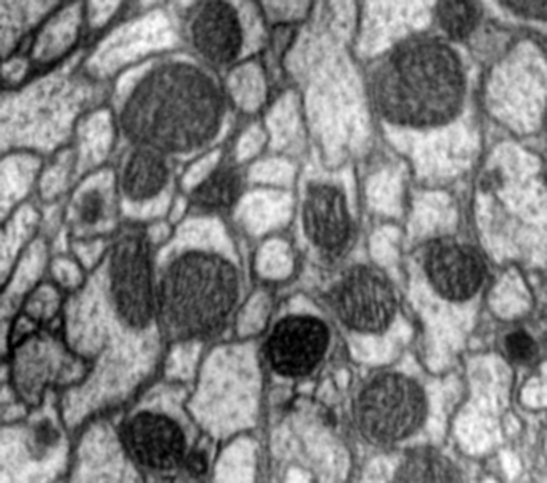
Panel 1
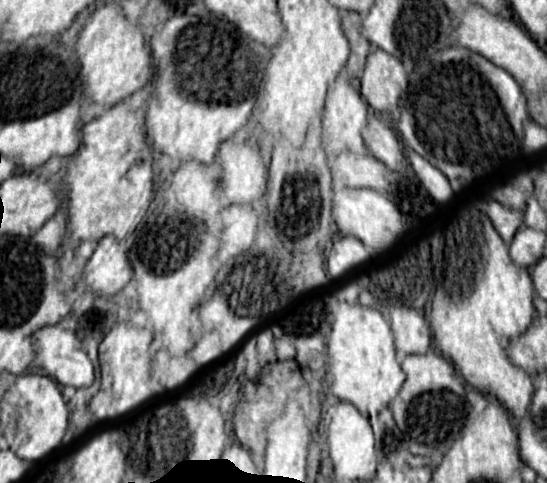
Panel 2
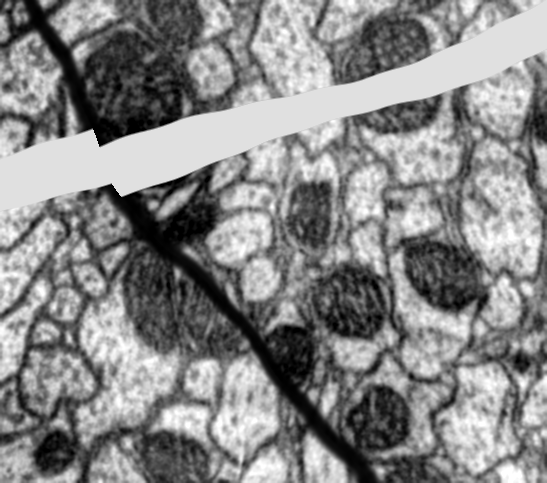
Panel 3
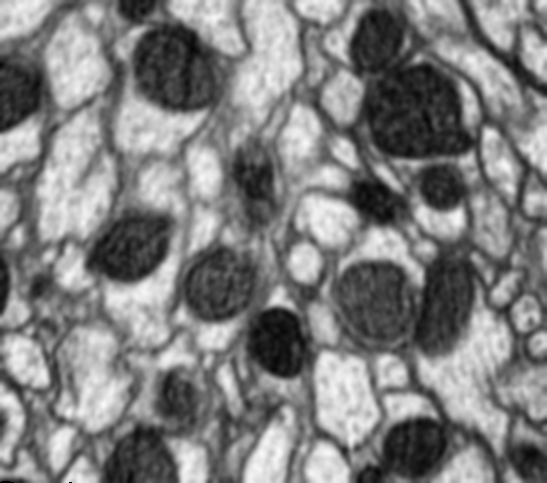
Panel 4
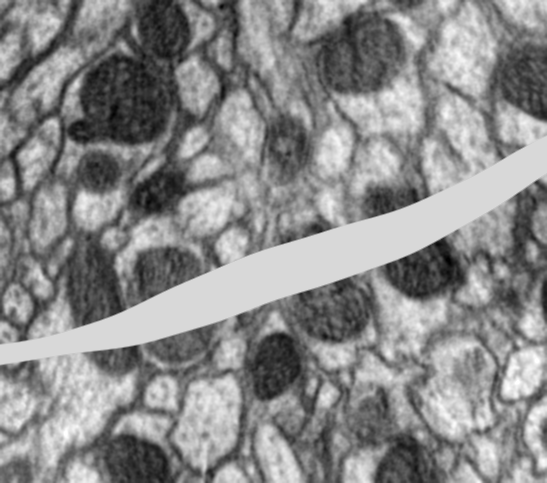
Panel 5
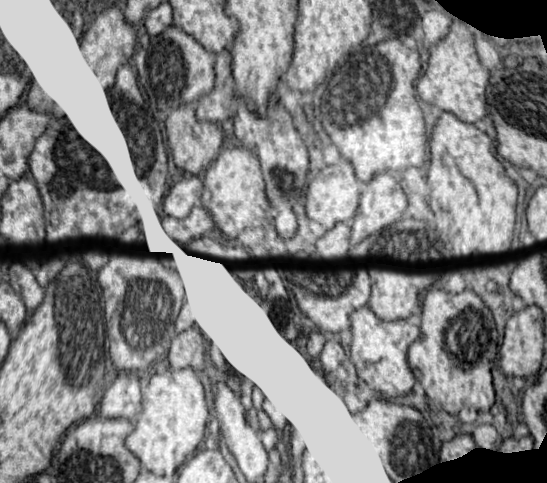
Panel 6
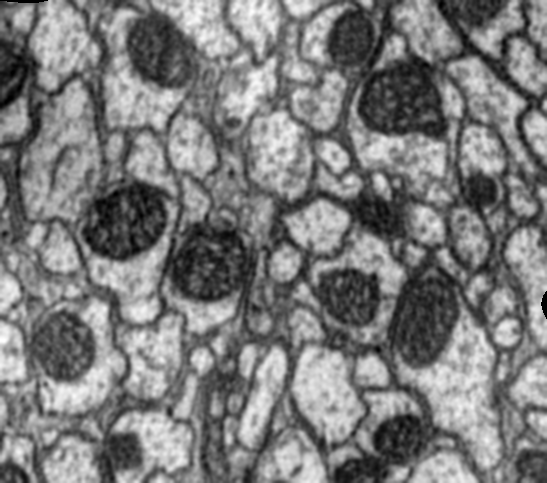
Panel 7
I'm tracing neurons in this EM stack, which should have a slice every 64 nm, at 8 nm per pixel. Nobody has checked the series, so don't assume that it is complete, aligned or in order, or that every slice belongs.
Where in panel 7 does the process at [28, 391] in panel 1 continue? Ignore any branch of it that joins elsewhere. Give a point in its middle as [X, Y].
[543, 383]

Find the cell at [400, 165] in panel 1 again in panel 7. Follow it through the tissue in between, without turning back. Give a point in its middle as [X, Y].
[190, 149]

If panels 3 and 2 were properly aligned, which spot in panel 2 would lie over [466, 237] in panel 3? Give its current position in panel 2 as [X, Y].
[148, 202]

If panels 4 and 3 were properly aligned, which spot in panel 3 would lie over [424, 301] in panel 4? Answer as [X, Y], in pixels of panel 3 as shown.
[170, 299]

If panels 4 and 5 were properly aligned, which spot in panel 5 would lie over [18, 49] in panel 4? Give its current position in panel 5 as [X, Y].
[526, 43]

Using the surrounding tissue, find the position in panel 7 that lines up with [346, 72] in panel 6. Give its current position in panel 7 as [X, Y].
[171, 40]

